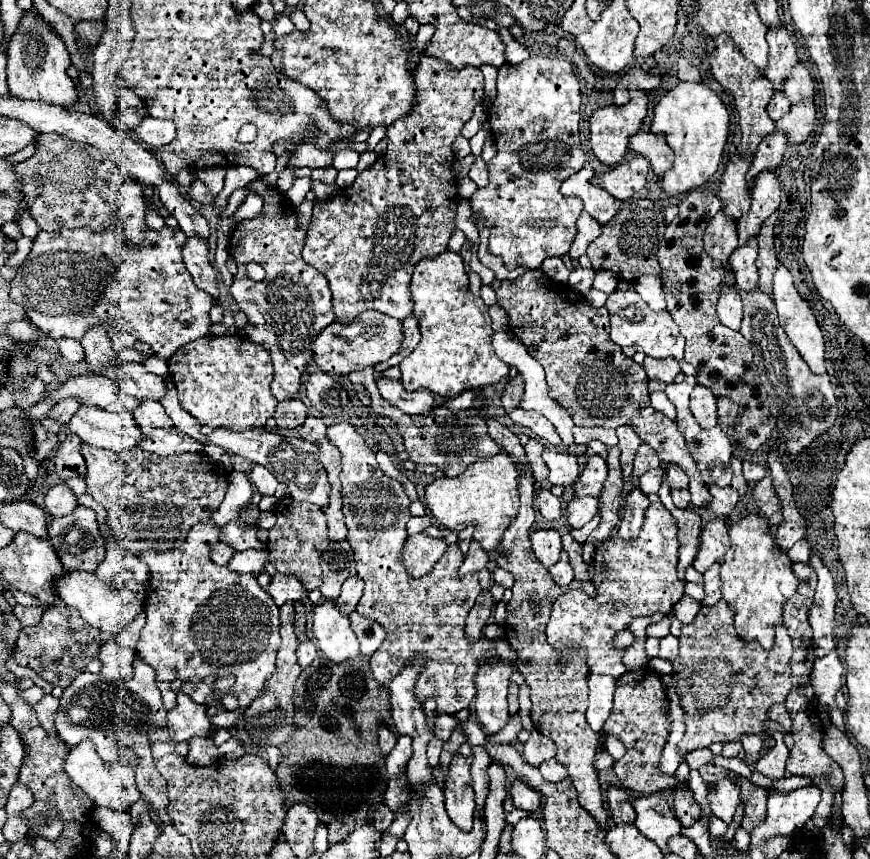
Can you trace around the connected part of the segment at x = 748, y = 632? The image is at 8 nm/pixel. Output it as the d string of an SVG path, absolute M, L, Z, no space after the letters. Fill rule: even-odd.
M747 514L735 526L729 528L731 550L727 550L721 564L721 590L723 598L735 610L735 630L743 640L755 640L765 650L773 646L775 624L783 624L783 604L797 590L797 576L793 574L793 562L783 550L777 550L773 536L769 534L769 522L761 514Z

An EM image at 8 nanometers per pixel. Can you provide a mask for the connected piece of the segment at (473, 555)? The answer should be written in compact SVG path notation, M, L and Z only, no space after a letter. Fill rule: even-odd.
M473 540L471 546L469 546L469 552L465 554L465 560L459 568L459 576L465 576L467 572L477 572L477 570L485 568L487 562L489 562L487 552L481 548L481 544L477 540Z

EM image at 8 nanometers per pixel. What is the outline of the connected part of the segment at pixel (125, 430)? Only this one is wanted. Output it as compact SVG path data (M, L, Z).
M81 406L67 422L67 428L83 442L113 452L131 450L141 440L141 430L131 412L107 412L93 406Z

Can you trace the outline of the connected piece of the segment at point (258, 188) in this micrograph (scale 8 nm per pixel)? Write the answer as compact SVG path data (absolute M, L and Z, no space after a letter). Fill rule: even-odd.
M261 176L247 184L249 192L257 192L263 198L261 212L251 220L241 220L231 234L229 254L237 262L239 270L231 284L231 296L237 306L247 314L249 324L245 326L247 338L261 344L273 360L273 396L281 400L291 400L299 392L307 364L313 358L311 344L315 336L335 320L331 290L325 276L313 270L301 256L307 232L299 228L297 208L289 198L277 188L261 184ZM257 262L265 270L261 282L247 278L245 266Z

